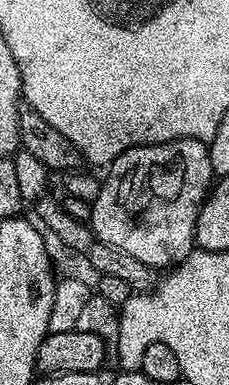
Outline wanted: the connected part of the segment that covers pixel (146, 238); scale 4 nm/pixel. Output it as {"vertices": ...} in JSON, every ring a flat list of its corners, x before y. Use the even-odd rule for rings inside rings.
{"vertices":[[170,140,164,144,142,144,136,148,125,150,109,166,111,172,99,185,99,199,94,201,89,227,96,237,108,248,118,248,120,252,137,258,137,262,145,262,153,269,167,270,172,266,181,263,188,254,195,248,195,227,197,226,197,214,201,210,204,200,207,198,208,189,213,184,213,173,209,166,209,154,207,145,201,140]]}

